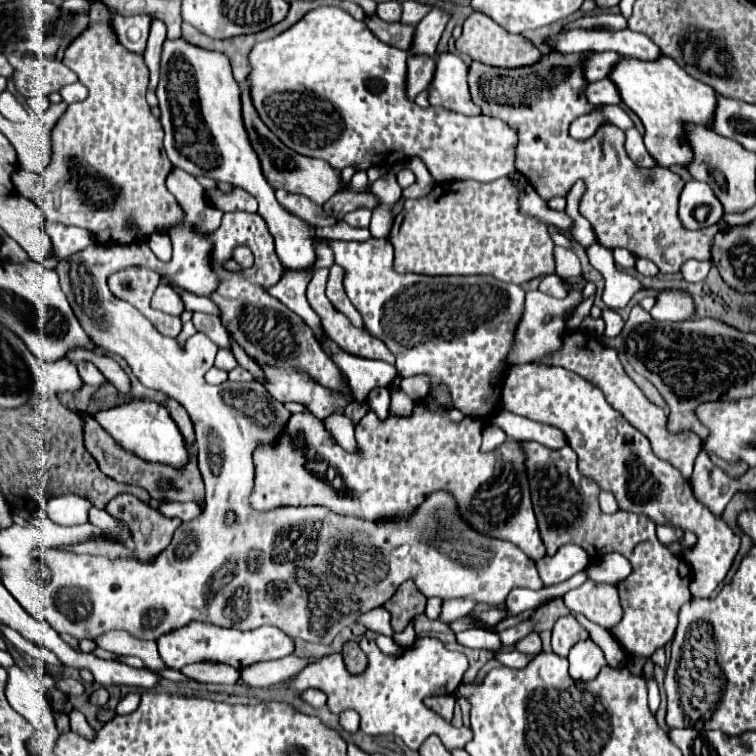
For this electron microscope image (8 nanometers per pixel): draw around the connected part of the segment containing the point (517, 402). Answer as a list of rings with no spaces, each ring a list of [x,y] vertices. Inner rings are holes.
[[[528,362],[510,366],[502,386],[502,408],[560,428],[566,434],[570,448],[578,454],[580,474],[592,478],[600,490],[612,490],[620,510],[644,514],[656,524],[694,532],[698,540],[692,554],[682,554],[684,562],[690,570],[694,570],[690,592],[694,598],[708,598],[716,590],[732,566],[732,560],[740,548],[740,538],[720,518],[712,516],[708,508],[696,502],[690,482],[684,480],[672,464],[654,456],[648,438],[638,432],[618,410],[614,410],[598,388],[566,368]],[[608,428],[618,430],[616,440],[606,440]]]

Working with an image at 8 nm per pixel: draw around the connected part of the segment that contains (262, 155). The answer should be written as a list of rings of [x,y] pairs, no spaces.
[[[248,88],[242,92],[242,116],[244,116],[244,126],[248,130],[250,142],[262,162],[262,170],[264,176],[268,180],[268,184],[272,188],[284,188],[288,192],[296,192],[296,194],[304,194],[308,196],[312,202],[316,202],[318,206],[322,206],[324,202],[328,202],[334,194],[342,192],[342,190],[350,190],[350,182],[342,182],[340,170],[334,170],[328,162],[322,162],[318,158],[310,158],[310,156],[300,156],[294,150],[290,150],[288,146],[284,146],[258,118],[250,96],[248,96]]]

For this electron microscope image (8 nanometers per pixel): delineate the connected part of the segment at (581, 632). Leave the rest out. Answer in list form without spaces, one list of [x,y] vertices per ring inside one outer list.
[[[572,616],[560,618],[552,630],[552,650],[558,656],[568,656],[568,650],[584,638],[588,638],[588,632]]]

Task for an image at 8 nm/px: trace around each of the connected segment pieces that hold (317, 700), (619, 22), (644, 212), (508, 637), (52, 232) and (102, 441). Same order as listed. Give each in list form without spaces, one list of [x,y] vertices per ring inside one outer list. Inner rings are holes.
[[[304,690],[304,692],[300,694],[300,698],[302,698],[306,704],[310,704],[312,708],[320,708],[320,706],[326,704],[326,694],[322,694],[320,690]]]
[[[600,14],[600,16],[584,16],[578,20],[572,20],[566,24],[566,30],[570,30],[570,26],[582,26],[582,28],[594,28],[594,30],[624,30],[626,28],[626,20],[620,14]]]
[[[550,50],[548,54],[542,54],[542,58],[540,58],[534,66],[522,66],[522,68],[518,68],[518,70],[502,70],[502,68],[496,68],[496,70],[500,70],[500,74],[498,74],[498,76],[490,76],[490,78],[484,78],[484,64],[472,62],[470,68],[468,68],[470,94],[472,94],[472,98],[474,98],[474,104],[482,108],[482,114],[486,114],[486,116],[496,116],[496,118],[500,118],[502,122],[506,122],[510,128],[516,130],[518,142],[516,142],[516,160],[514,160],[514,166],[516,166],[516,170],[534,186],[534,190],[540,194],[540,198],[550,200],[550,198],[554,198],[554,196],[566,196],[566,192],[574,186],[574,180],[570,180],[572,176],[574,176],[576,180],[584,180],[584,184],[586,184],[586,194],[584,194],[584,198],[580,200],[580,214],[592,224],[592,230],[594,230],[594,234],[596,234],[596,242],[598,242],[600,246],[610,248],[610,250],[614,250],[614,248],[626,248],[634,254],[634,256],[638,256],[638,258],[648,258],[648,260],[652,260],[652,262],[660,268],[662,274],[678,272],[680,266],[682,266],[682,262],[684,262],[684,260],[690,260],[690,258],[696,258],[696,260],[710,260],[710,258],[712,258],[710,250],[712,250],[714,234],[718,232],[718,228],[696,230],[696,232],[694,232],[694,230],[686,230],[686,228],[680,226],[676,208],[678,208],[678,196],[680,196],[680,192],[682,192],[682,188],[684,188],[684,180],[682,180],[676,172],[672,172],[670,168],[660,168],[660,166],[654,168],[654,170],[646,170],[646,168],[636,166],[636,164],[628,158],[628,154],[626,154],[626,150],[624,150],[624,132],[622,132],[620,128],[610,126],[610,124],[600,126],[592,138],[582,140],[582,142],[580,142],[580,140],[572,140],[572,138],[568,136],[568,126],[570,126],[570,122],[572,122],[574,118],[580,116],[580,112],[592,112],[592,110],[600,110],[600,108],[602,108],[602,106],[590,106],[590,102],[586,102],[586,84],[588,84],[588,82],[586,82],[584,74],[582,74],[582,62],[586,62],[588,56],[590,56],[590,54],[558,54],[558,50]]]
[[[502,630],[500,638],[502,638],[502,646],[514,646],[522,636],[530,634],[534,630]]]
[[[46,224],[46,232],[52,238],[52,244],[56,248],[56,256],[46,260],[46,266],[50,266],[50,268],[54,268],[60,258],[80,252],[84,246],[94,244],[92,234],[88,234],[82,228],[72,228],[72,226],[62,226],[62,224]]]
[[[84,416],[84,424],[86,424],[86,432],[84,432],[84,442],[86,442],[86,450],[96,458],[100,470],[114,478],[116,482],[126,482],[126,484],[134,484],[134,486],[142,486],[150,492],[152,498],[170,498],[176,502],[190,502],[190,500],[202,500],[204,498],[204,482],[198,470],[197,457],[189,453],[188,464],[184,466],[184,470],[174,470],[170,466],[162,466],[162,464],[150,464],[140,460],[138,456],[122,450],[112,436],[92,418],[92,416]]]

